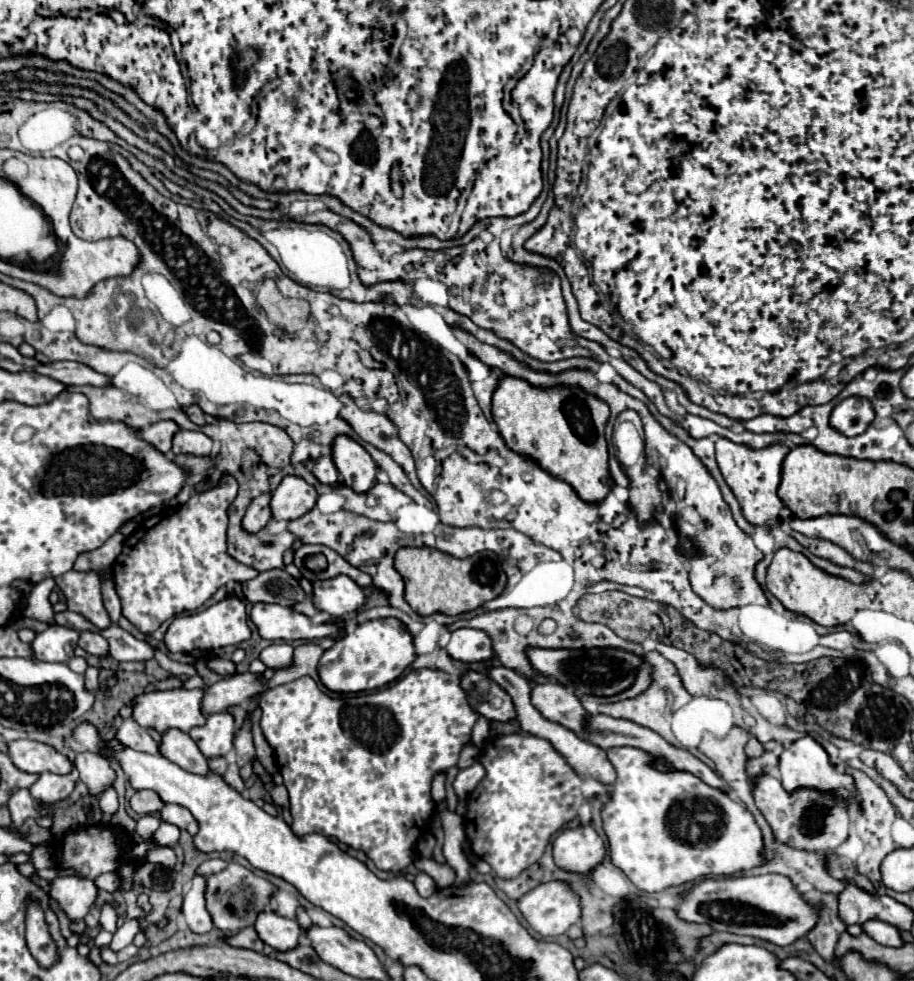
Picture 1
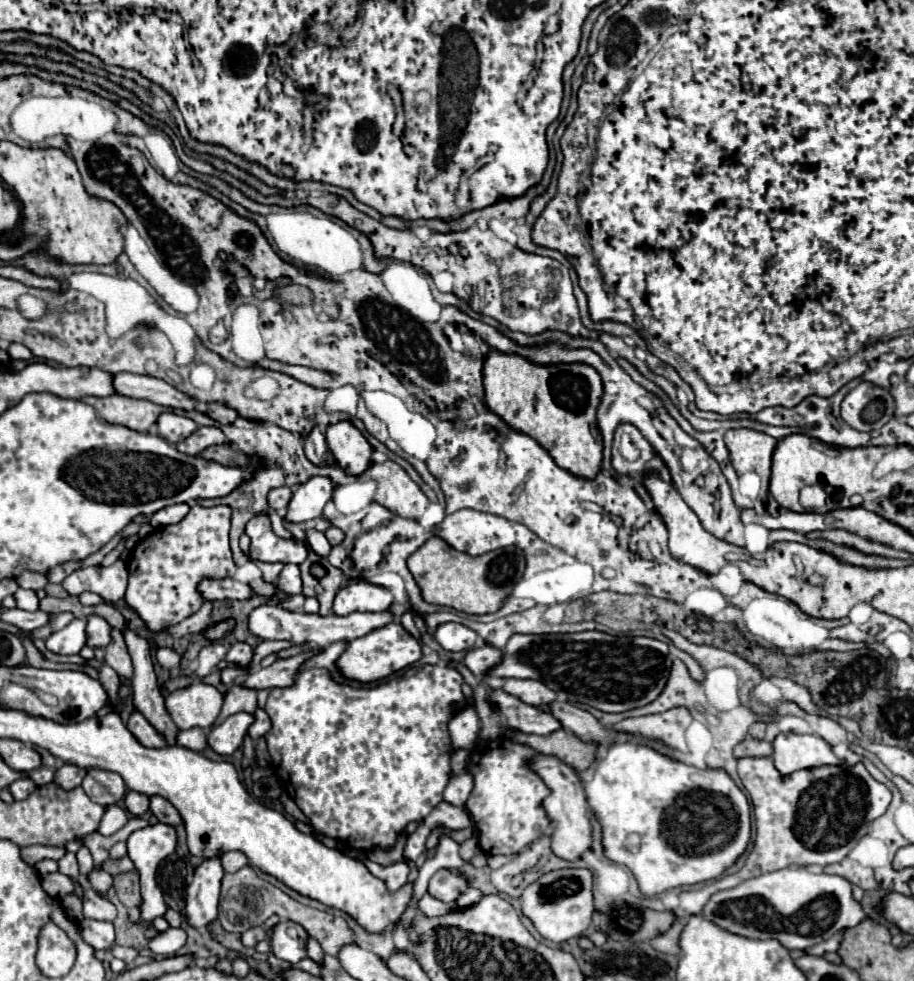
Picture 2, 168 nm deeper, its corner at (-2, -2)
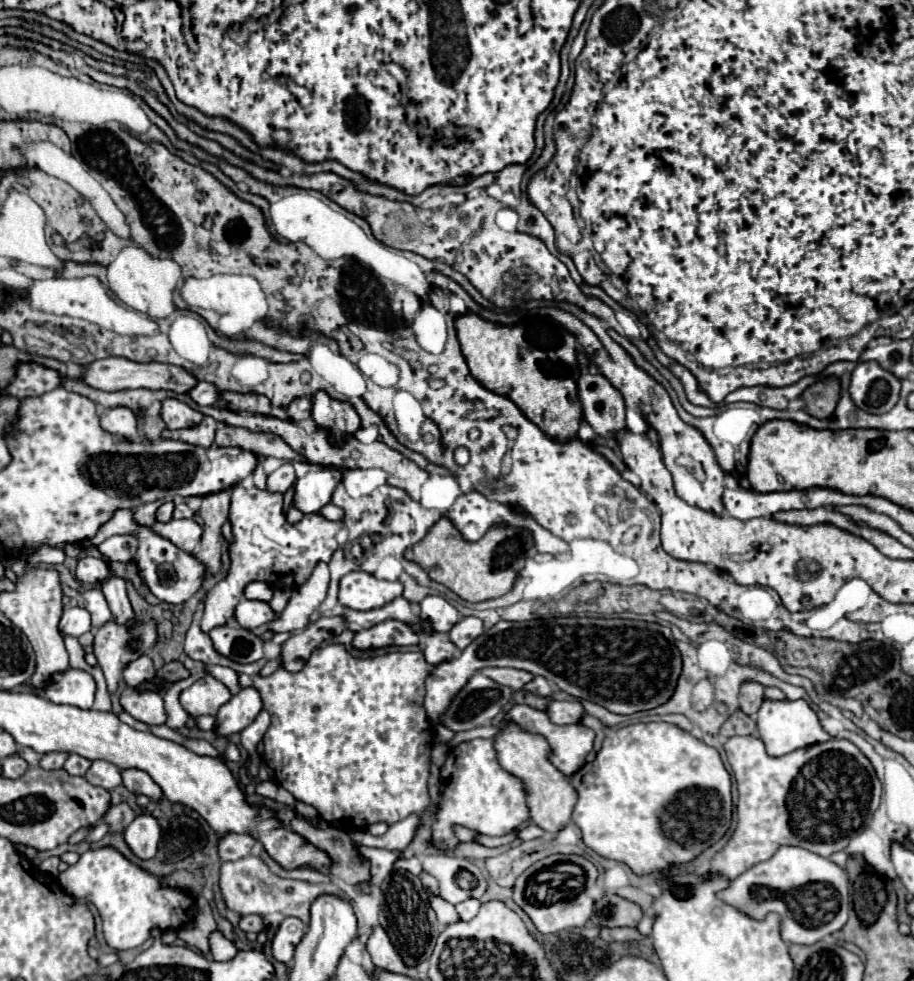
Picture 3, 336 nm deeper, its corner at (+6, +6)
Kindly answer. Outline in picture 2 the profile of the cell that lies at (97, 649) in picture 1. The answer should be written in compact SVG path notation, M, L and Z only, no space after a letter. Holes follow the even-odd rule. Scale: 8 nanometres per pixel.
M89 616L87 622L87 646L105 648L111 642L111 626L103 616Z

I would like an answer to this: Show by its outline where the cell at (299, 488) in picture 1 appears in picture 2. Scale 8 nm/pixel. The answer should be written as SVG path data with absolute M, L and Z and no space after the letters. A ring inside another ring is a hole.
M315 476L309 482L295 486L295 492L293 492L293 498L289 502L285 520L305 522L305 520L319 518L323 514L325 504L333 496L333 490L335 490L333 480L323 478L323 476Z

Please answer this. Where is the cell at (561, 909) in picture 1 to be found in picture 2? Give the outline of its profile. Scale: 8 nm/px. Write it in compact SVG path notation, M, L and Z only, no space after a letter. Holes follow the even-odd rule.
M563 868L553 870L529 884L521 894L523 914L535 924L539 934L549 942L565 942L569 938L581 936L595 912L593 906L593 872L587 868Z

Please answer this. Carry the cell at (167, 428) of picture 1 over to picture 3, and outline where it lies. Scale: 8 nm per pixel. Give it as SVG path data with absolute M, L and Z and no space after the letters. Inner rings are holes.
M167 398L161 404L161 418L169 430L177 430L177 428L191 428L199 424L203 420L203 414L175 398Z

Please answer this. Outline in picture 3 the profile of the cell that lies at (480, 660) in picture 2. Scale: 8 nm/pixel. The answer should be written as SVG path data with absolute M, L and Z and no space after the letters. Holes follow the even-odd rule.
M463 618L457 626L453 626L453 630L449 632L449 640L459 648L459 650L465 650L475 638L479 638L481 634L485 632L483 628L483 622L479 618Z

